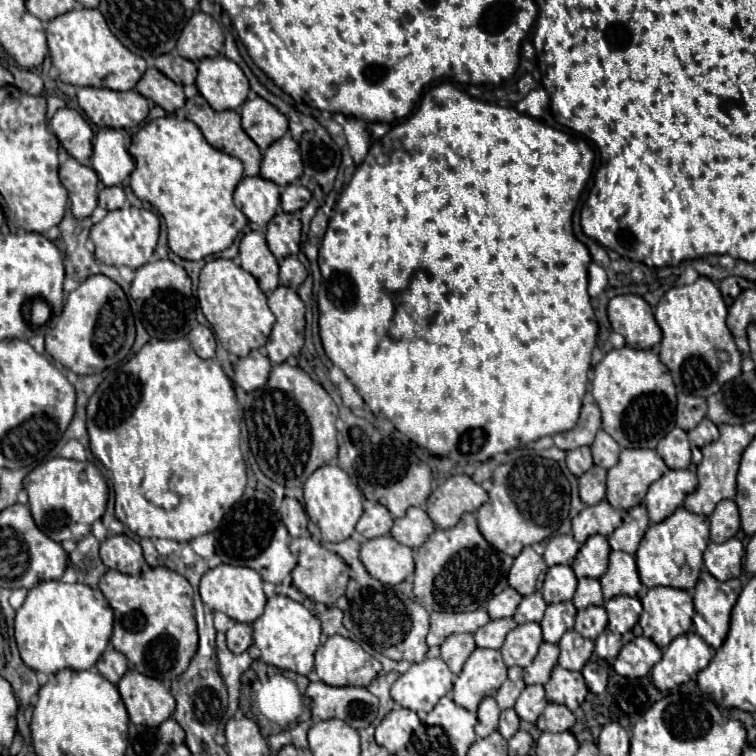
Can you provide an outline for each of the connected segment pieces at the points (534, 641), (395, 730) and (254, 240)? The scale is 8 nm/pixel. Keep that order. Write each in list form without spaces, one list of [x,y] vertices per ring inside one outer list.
[[[528,622],[528,624],[516,626],[512,632],[508,632],[506,642],[502,646],[504,664],[506,666],[520,666],[520,668],[530,666],[540,644],[542,644],[540,624]]]
[[[396,708],[384,716],[384,720],[376,728],[378,746],[386,748],[390,754],[396,754],[406,748],[412,732],[420,726],[418,716],[412,710]]]
[[[248,232],[240,242],[240,266],[250,272],[260,288],[270,294],[278,286],[278,262],[268,250],[264,232]]]

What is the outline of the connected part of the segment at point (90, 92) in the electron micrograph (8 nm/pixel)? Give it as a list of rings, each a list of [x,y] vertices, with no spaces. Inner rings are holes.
[[[78,88],[78,104],[86,116],[100,128],[136,128],[148,116],[148,100],[136,90],[116,92],[110,88]]]

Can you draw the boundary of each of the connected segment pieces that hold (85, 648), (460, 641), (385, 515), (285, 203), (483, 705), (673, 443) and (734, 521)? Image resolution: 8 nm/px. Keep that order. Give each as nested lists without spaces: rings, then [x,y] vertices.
[[[60,580],[40,582],[32,590],[28,590],[26,602],[22,604],[20,610],[16,610],[14,632],[16,632],[20,656],[28,668],[44,674],[54,674],[64,668],[88,670],[98,662],[104,648],[108,646],[110,634],[112,634],[112,608],[108,606],[99,589],[90,588],[86,584],[80,584],[80,582],[64,584]]]
[[[452,634],[446,638],[440,650],[442,650],[442,660],[448,664],[448,668],[454,674],[460,674],[468,656],[476,650],[474,636],[472,634]]]
[[[364,502],[364,514],[356,524],[356,532],[364,534],[366,538],[386,536],[394,524],[394,516],[390,510],[378,502]]]
[[[294,182],[294,184],[288,184],[282,188],[282,210],[284,212],[296,212],[296,210],[302,210],[308,200],[310,200],[310,190],[304,188],[302,184]]]
[[[492,696],[484,698],[478,706],[478,722],[476,722],[478,738],[486,738],[488,734],[498,730],[498,716],[500,716],[500,708],[496,706],[496,700]]]
[[[674,428],[668,432],[656,446],[656,452],[664,458],[668,468],[688,468],[692,458],[690,458],[690,442],[684,430]]]
[[[724,500],[716,506],[710,516],[710,540],[712,542],[726,542],[736,536],[740,530],[740,516],[738,506],[734,500]]]

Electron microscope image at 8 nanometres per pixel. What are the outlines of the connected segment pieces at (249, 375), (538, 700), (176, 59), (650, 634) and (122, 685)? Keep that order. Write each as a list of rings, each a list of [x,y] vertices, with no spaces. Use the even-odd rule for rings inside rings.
[[[252,350],[246,358],[240,358],[234,366],[234,382],[246,390],[246,392],[252,392],[252,390],[258,390],[262,388],[266,382],[268,382],[268,376],[270,376],[270,360],[260,354],[258,350]]]
[[[526,686],[522,694],[518,696],[514,710],[516,714],[526,722],[536,722],[536,718],[544,712],[544,706],[548,704],[544,696],[544,686]]]
[[[168,52],[168,54],[158,56],[156,62],[154,62],[154,66],[156,66],[164,76],[172,78],[172,82],[182,84],[182,86],[194,84],[196,72],[198,72],[196,66],[194,66],[190,60],[178,56],[176,52]]]
[[[658,586],[650,588],[640,602],[644,606],[644,612],[640,614],[640,626],[644,636],[656,646],[666,648],[674,638],[692,628],[694,604],[690,592]]]
[[[126,672],[118,682],[118,692],[126,704],[130,722],[144,726],[160,726],[176,708],[174,696],[162,686],[160,680],[148,678],[138,672]]]

